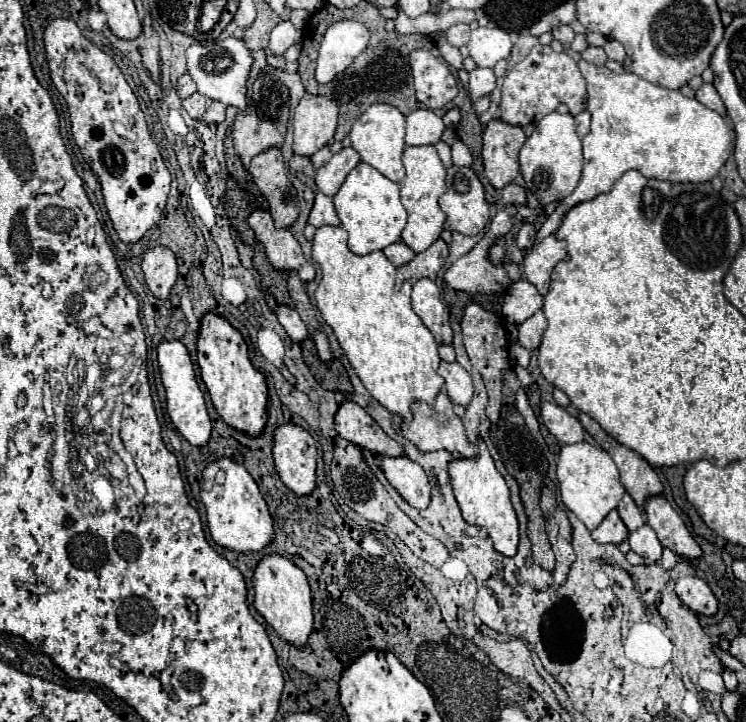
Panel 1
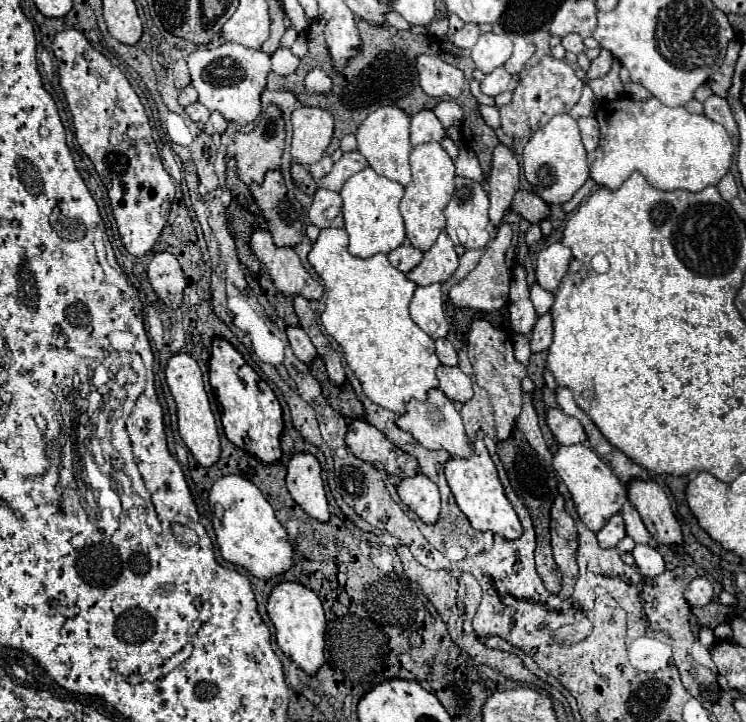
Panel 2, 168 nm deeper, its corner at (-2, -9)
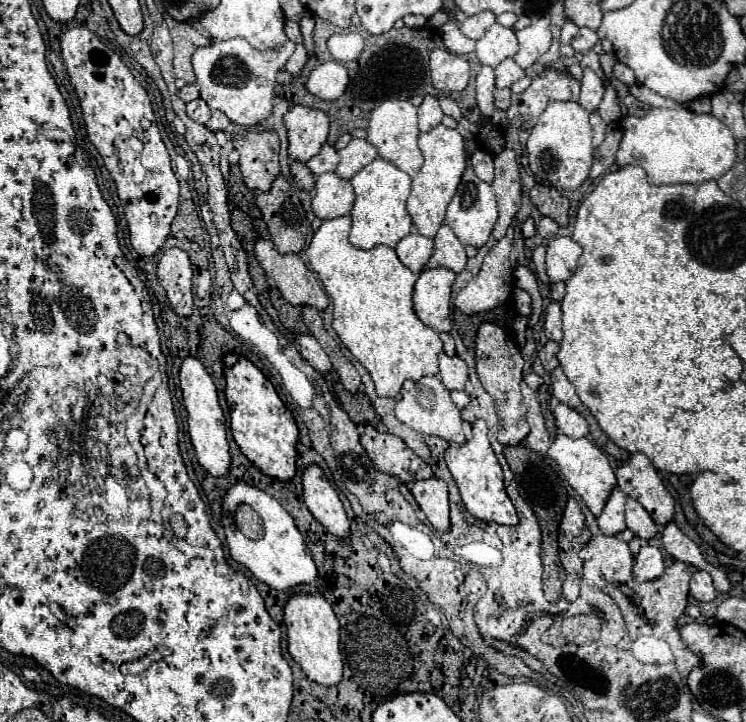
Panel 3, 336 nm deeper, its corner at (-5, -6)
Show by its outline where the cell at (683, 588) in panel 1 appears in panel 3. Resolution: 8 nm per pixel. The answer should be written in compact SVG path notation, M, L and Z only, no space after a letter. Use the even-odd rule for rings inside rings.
M695 571L691 577L691 597L697 601L713 601L717 597L717 591L713 587L713 579L707 571Z

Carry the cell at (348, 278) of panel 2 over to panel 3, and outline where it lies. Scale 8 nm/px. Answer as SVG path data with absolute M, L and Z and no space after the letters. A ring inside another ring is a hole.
M339 217L339 219L327 219L321 223L321 227L315 231L311 245L305 251L311 269L319 275L327 295L333 299L335 307L335 319L333 329L343 341L343 345L353 353L353 357L371 373L377 395L379 397L401 397L401 385L403 381L419 381L423 375L437 375L437 355L443 349L443 343L439 335L427 327L413 309L413 287L419 279L417 273L409 271L397 257L393 247L379 245L375 249L357 249L349 243L349 227L351 217Z

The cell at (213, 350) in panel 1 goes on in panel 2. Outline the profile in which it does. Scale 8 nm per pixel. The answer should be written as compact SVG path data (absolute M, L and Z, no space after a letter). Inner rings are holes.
M214 338L210 348L210 386L216 394L216 402L222 414L222 426L226 438L244 448L254 458L272 464L280 454L280 432L282 432L282 408L272 392L272 388L260 380L260 376L246 364L242 354L224 338ZM244 438L250 438L250 444L244 444Z

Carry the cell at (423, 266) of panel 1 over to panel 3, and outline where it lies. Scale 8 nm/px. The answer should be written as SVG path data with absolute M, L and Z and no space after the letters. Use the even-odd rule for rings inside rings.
M441 225L441 229L435 235L435 251L429 263L425 265L425 269L447 267L455 273L461 273L465 269L465 263L467 263L467 255L465 255L463 243L455 237L451 227Z

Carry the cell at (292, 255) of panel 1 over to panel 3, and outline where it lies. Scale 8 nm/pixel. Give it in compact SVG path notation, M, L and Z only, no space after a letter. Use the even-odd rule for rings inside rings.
M259 239L259 241L255 243L255 257L257 257L257 261L261 263L261 267L263 267L265 275L269 277L269 281L281 291L281 295L285 297L287 303L299 305L299 307L309 305L309 307L315 307L317 311L323 311L323 309L327 307L329 301L327 301L327 295L325 295L325 291L323 291L323 285L321 285L319 277L317 277L297 255L285 255L285 257L283 257L283 255L279 255L279 253L275 251L275 247L273 247L271 241Z

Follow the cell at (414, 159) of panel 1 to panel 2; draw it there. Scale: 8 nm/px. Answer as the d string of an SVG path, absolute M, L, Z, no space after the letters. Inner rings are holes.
M438 142L412 146L408 164L412 168L412 182L408 182L408 186L402 186L404 196L400 202L400 212L406 222L406 238L410 240L410 244L422 252L428 252L446 224L442 210L446 208L454 192L454 164Z

